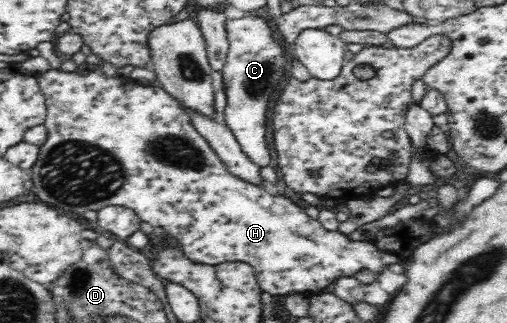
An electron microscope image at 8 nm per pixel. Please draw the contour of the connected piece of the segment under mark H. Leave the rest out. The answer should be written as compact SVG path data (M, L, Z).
M51 68L44 72L35 74L40 90L45 96L46 117L44 126L47 128L48 136L45 143L40 145L37 161L30 167L28 174L29 179L33 182L31 191L45 203L49 203L53 208L61 209L65 213L87 213L87 211L99 211L107 206L118 206L132 209L138 218L145 223L155 226L161 226L173 239L181 244L181 250L185 252L185 256L189 260L205 265L219 265L224 262L242 262L250 268L254 269L255 277L261 286L261 291L268 291L271 295L299 293L319 293L334 284L341 277L354 277L355 273L361 268L369 269L373 273L383 270L383 267L391 264L401 264L403 257L393 252L386 252L377 247L372 241L357 241L351 239L349 234L345 234L340 230L329 231L321 225L317 219L313 219L305 208L300 207L290 198L283 195L272 195L268 193L264 187L253 182L249 182L239 176L233 175L227 170L227 164L221 161L219 154L210 146L195 128L187 110L173 99L163 88L156 83L151 85L139 84L133 82L133 78L127 76L107 76L101 68L95 68L87 73L77 71L64 71L60 68Z

